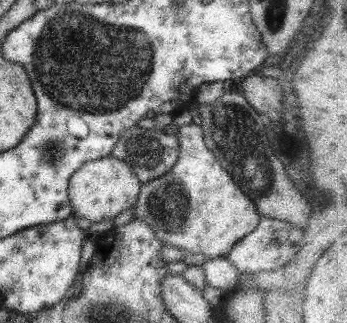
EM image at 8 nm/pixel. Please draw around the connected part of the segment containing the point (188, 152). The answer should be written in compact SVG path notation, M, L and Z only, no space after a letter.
M183 125L178 128L176 135L180 147L177 163L158 179L142 185L132 217L149 224L157 239L168 246L178 247L186 253L204 255L208 259L223 258L235 243L259 225L261 216L250 197L236 185L233 177L223 169L215 154L205 145L204 131L200 125Z

